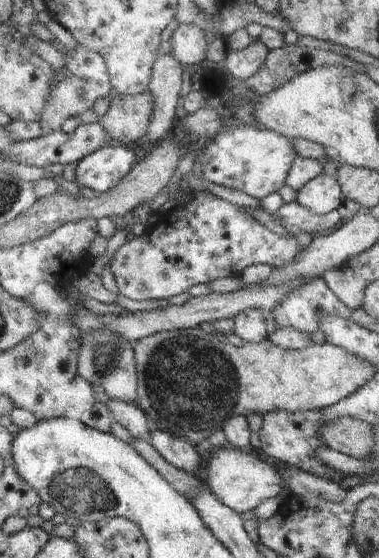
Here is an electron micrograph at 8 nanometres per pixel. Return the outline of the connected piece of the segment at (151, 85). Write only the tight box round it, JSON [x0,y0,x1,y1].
[135,54,182,151]

